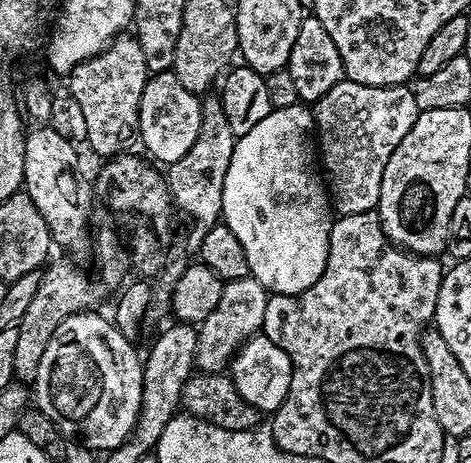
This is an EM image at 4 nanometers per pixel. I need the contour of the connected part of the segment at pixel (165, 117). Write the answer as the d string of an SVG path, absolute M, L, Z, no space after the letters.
M172 71L154 73L150 76L149 82L143 87L143 99L139 99L137 132L140 144L145 144L144 152L154 162L162 161L157 163L168 167L183 159L183 155L187 155L191 143L195 143L195 135L199 135L201 103L202 98L196 93L187 91L187 87L179 83L179 79Z

